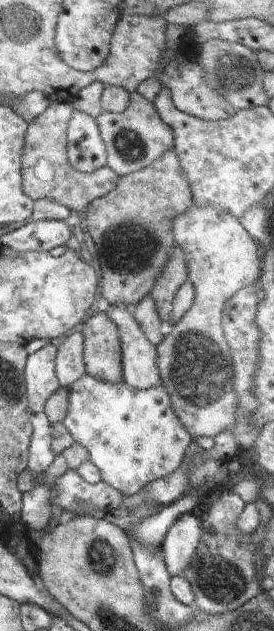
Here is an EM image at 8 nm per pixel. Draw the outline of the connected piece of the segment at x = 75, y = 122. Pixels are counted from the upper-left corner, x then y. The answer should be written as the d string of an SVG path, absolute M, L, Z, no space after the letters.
M75 110L66 128L67 158L78 170L90 171L106 166L106 146L96 119Z

